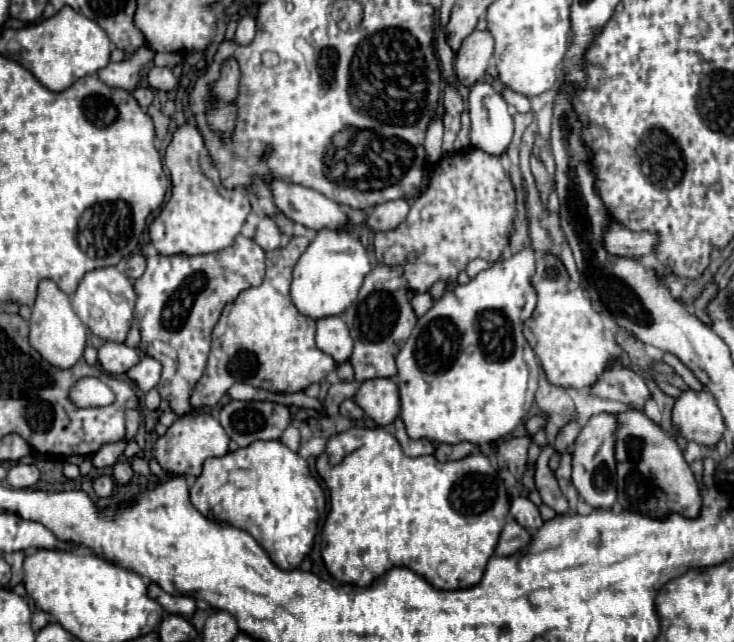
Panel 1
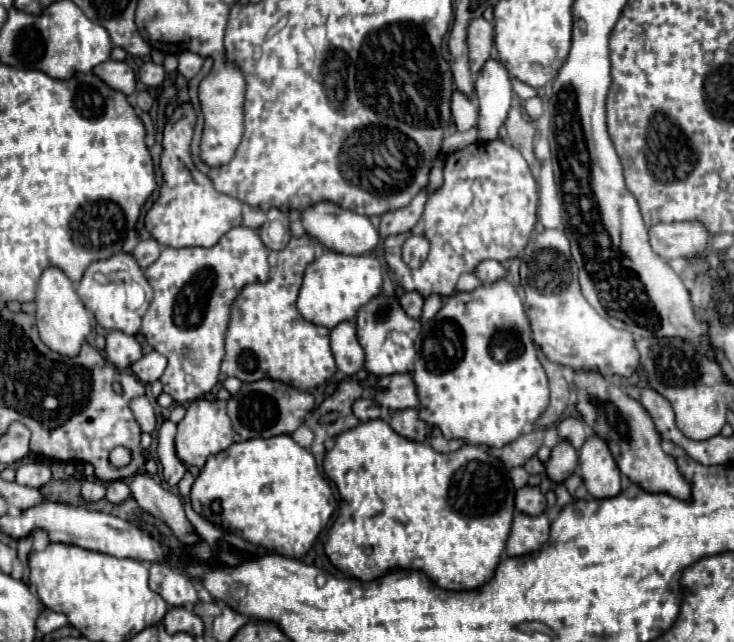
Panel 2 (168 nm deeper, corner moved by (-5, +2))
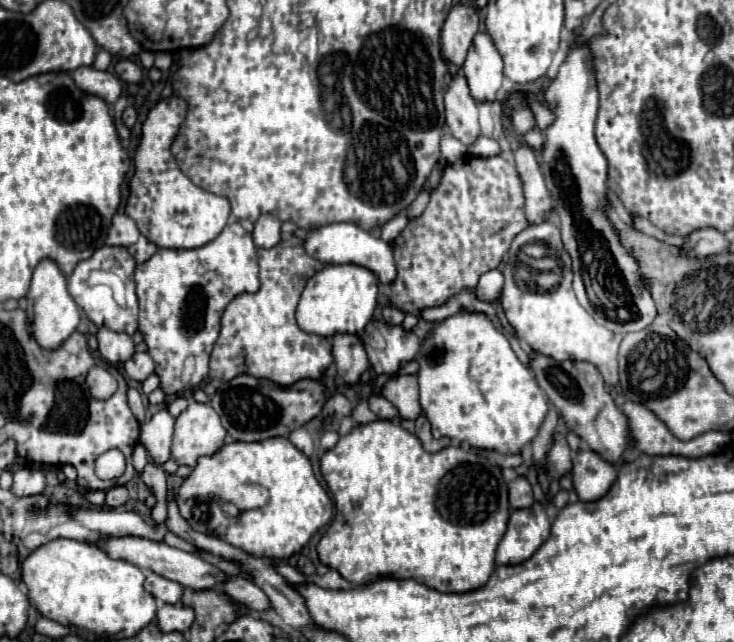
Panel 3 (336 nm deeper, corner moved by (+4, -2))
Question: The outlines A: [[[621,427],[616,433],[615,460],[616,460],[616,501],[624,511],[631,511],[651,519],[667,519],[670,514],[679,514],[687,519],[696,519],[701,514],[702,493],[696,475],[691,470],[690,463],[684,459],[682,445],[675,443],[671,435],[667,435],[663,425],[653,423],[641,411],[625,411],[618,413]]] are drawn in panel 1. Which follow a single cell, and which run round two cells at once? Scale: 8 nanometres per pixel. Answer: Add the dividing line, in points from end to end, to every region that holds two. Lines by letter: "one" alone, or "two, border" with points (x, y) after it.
A: one

